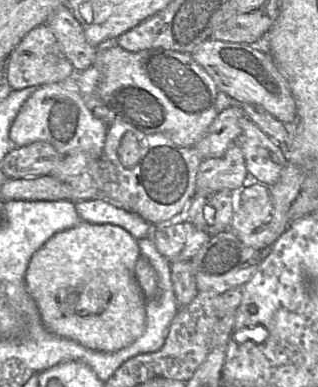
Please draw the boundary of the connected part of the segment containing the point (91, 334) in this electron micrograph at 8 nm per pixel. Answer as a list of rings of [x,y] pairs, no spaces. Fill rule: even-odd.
[[[81,220],[76,226],[54,234],[34,252],[24,275],[26,290],[35,301],[45,328],[100,352],[117,351],[142,336],[147,323],[146,298],[135,277],[135,264],[140,256],[137,241],[117,225]]]

